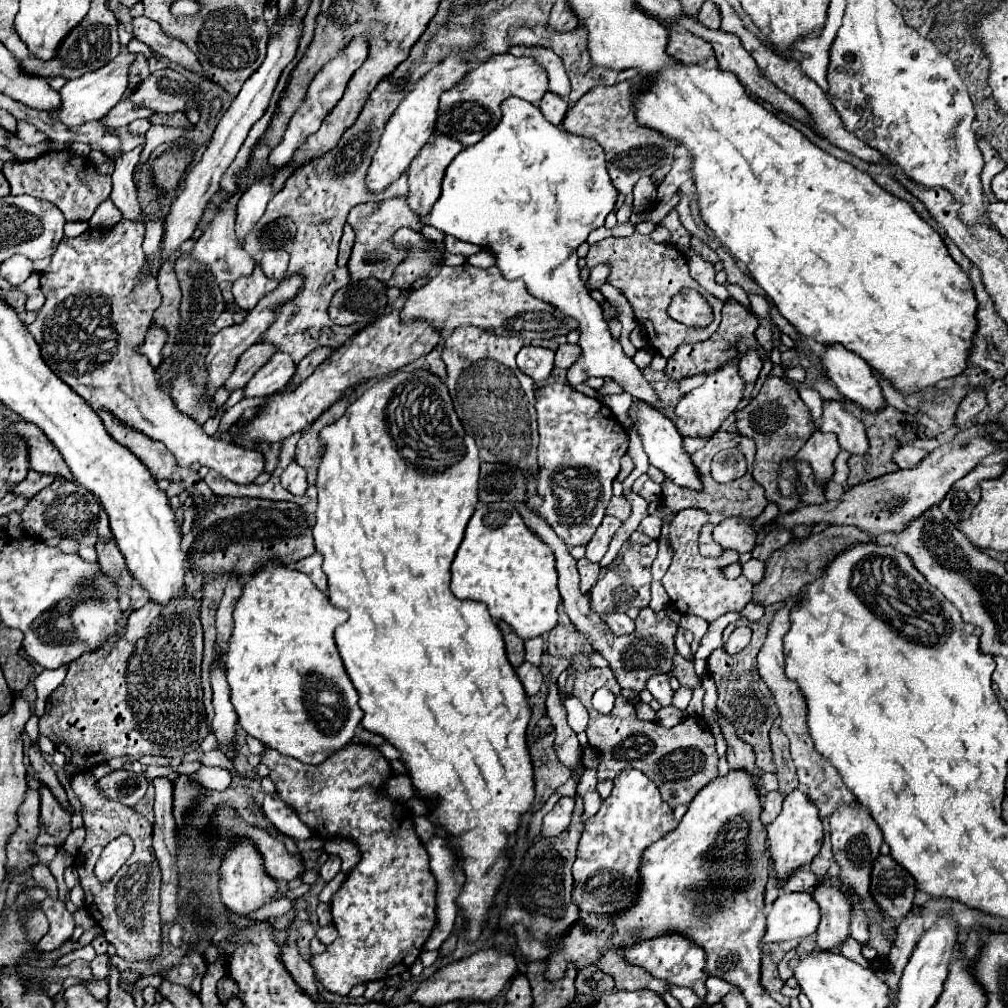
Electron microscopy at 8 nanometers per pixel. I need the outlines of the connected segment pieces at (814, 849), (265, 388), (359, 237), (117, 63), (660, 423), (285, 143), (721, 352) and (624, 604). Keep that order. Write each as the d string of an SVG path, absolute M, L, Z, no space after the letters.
M793 790L791 794L785 796L781 814L767 826L767 836L769 836L771 858L777 866L777 878L785 878L791 870L811 862L821 850L823 824L819 818L819 810L815 808L815 804L809 800L807 794Z
M277 352L271 356L271 360L265 366L261 366L255 372L255 378L247 382L247 386L243 388L243 396L259 398L259 396L273 394L275 390L281 390L283 386L287 386L293 374L295 374L295 364L291 362L291 356Z
M391 198L385 202L369 202L369 204L359 204L355 206L349 216L347 222L353 226L355 230L355 246L351 252L351 258L347 262L349 268L349 276L353 282L359 280L367 280L367 278L377 278L381 282L387 282L395 270L395 266L405 258L403 250L395 248L391 244L391 236L397 228L401 226L409 226L413 230L421 230L421 222L419 216L415 212L411 212L411 208L407 206L405 198Z
M123 52L115 60L111 60L111 64L107 64L103 68L99 68L95 72L87 72L77 80L67 80L65 86L61 90L57 90L61 96L61 104L57 110L49 112L51 120L61 122L69 128L75 128L85 122L103 118L103 114L107 114L107 110L111 110L111 106L115 106L123 98L123 94L127 90L127 76L129 76L131 62L133 62L133 54Z
M633 400L631 408L629 408L629 418L633 420L633 426L637 428L637 432L639 432L639 436L641 436L643 450L647 452L649 462L651 462L655 468L663 470L665 476L671 478L675 484L685 486L685 488L695 488L695 490L699 490L699 488L701 488L701 482L699 482L699 478L697 478L697 470L695 470L695 466L691 464L689 454L683 452L683 446L681 446L683 438L681 438L681 434L677 432L673 420L669 420L663 412L659 412L655 406L651 406L651 404L643 402L643 400Z
M357 36L355 40L351 40L351 44L349 44L337 58L333 58L331 62L327 62L327 64L319 70L319 74L317 74L317 76L313 78L313 82L309 84L307 98L305 98L303 106L301 106L301 108L295 112L295 116L291 118L291 122L289 122L289 126L287 126L287 130L285 130L285 136L283 136L281 144L279 144L277 148L273 148L273 152L271 152L271 156L269 156L271 166L283 168L283 166L291 160L291 156L295 154L295 150L303 144L303 140L305 140L309 134L313 134L313 132L319 130L319 126L321 126L323 118L327 116L327 112L329 112L329 110L335 106L335 102L339 102L339 98L343 96L345 86L347 86L347 82L349 82L349 78L351 78L351 72L355 72L355 70L365 62L365 58L367 58L367 40L365 40L365 36Z
M729 298L723 306L723 320L721 326L717 328L717 332L705 340L705 342L697 342L697 344L681 344L675 354L671 358L667 358L667 366L665 366L665 376L669 380L683 380L687 376L695 376L695 374L709 374L713 370L717 370L719 366L735 360L739 362L745 356L745 350L757 350L757 354L761 356L761 360L765 360L765 350L763 346L757 342L755 338L755 330L759 328L759 320L753 312L749 312L743 304L739 304L737 300Z
M633 532L631 538L621 546L619 554L623 556L623 562L615 568L615 570L607 570L597 584L593 586L589 600L591 600L591 610L599 616L605 618L607 614L613 612L625 612L629 606L649 606L651 594L649 594L649 586L651 586L651 564L657 556L657 540L641 534L641 532Z

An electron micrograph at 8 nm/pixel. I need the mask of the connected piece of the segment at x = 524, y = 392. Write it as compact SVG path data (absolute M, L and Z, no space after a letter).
M461 326L459 330L447 334L441 358L447 366L447 386L455 404L455 412L463 422L465 432L475 438L479 446L479 458L483 462L503 462L521 468L527 484L525 506L539 516L539 506L543 504L543 498L537 492L539 434L537 434L537 414L535 414L535 386L533 386L533 378L523 374L515 364L515 356L523 348L523 344L525 344L523 338L495 338L495 334L487 334L487 330L479 330L475 326Z

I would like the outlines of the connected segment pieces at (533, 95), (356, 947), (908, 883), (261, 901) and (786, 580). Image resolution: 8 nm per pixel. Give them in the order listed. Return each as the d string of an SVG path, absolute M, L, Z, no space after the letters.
M509 52L493 54L475 70L471 70L461 84L441 94L435 134L455 138L463 146L473 146L499 124L499 118L501 118L499 104L505 98L519 96L527 102L537 104L545 92L547 92L547 74L541 70L541 66L533 58L527 58L527 56L517 58Z
M347 744L317 766L305 766L299 760L281 756L271 748L261 754L261 762L269 768L269 778L277 788L277 796L297 812L301 822L305 822L323 840L351 840L361 852L359 864L349 872L347 880L331 902L333 924L339 936L333 944L327 946L323 954L309 960L317 978L333 994L345 996L355 984L385 980L407 972L419 958L423 944L437 922L435 878L429 870L427 850L415 832L413 814L403 806L401 800L395 800L387 796L385 790L379 790L391 778L393 770L389 760L379 752L377 746Z
M879 856L871 872L871 894L893 920L901 920L911 908L917 892L915 878L891 856Z
M243 840L237 842L235 846L231 846L231 850L227 852L225 860L221 862L221 880L219 880L219 892L221 892L221 902L239 916L245 914L253 914L257 908L271 904L275 900L277 894L277 882L273 878L267 876L267 872L263 870L263 860L259 856L259 852L255 850L255 846L251 846L251 842Z
M829 526L823 532L807 536L803 540L791 540L783 548L775 550L769 556L769 560L765 562L763 580L753 584L753 602L761 604L761 606L771 606L775 602L787 600L789 596L797 596L807 582L815 580L823 572L823 568L831 556L849 548L855 542L865 542L865 540L875 540L875 538L855 526Z

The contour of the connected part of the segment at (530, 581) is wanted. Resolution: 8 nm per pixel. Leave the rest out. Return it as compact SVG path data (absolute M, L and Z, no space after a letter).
M507 502L477 506L451 566L451 592L461 600L479 600L487 604L489 614L493 618L505 620L515 630L515 634L519 634L521 640L537 638L551 632L559 620L557 606L561 604L561 594L557 588L553 550L543 544L537 534L531 532L531 528L523 522L521 514Z

